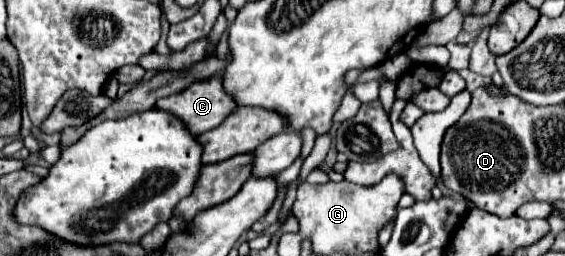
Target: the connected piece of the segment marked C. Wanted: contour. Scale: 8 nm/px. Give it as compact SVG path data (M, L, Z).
M211 76L207 80L191 84L181 94L173 94L173 96L165 96L165 98L157 100L157 108L175 114L179 120L183 120L187 124L187 128L191 130L193 136L199 136L207 130L217 128L237 108L237 102L233 100L233 96L229 96L229 92L225 92L223 78L221 76Z

